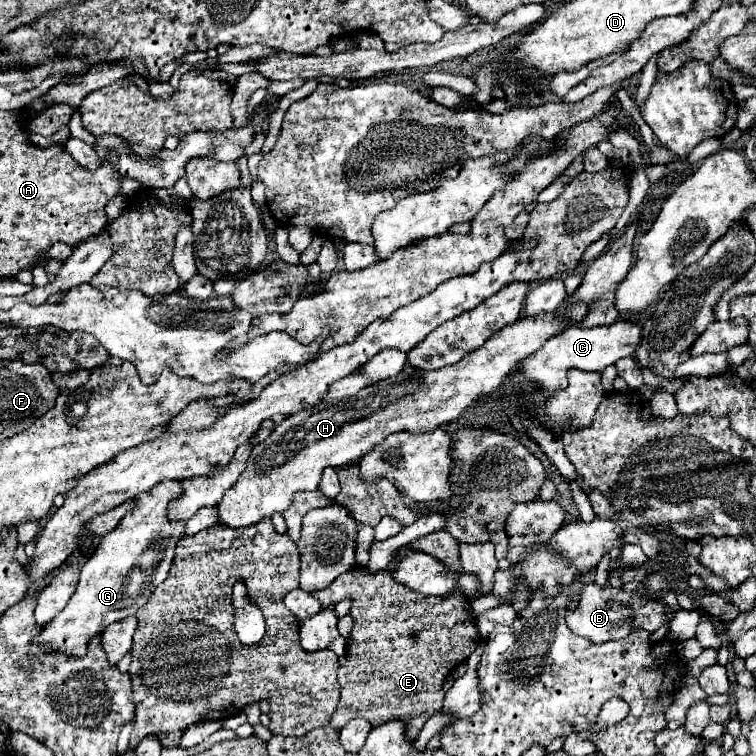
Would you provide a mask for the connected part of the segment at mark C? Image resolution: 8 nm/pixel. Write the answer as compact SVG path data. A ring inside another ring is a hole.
M617 319L615 323L601 327L573 325L563 333L551 337L537 353L527 357L521 367L521 377L525 379L525 383L539 383L543 395L553 395L565 389L569 369L603 371L605 367L615 365L623 357L633 357L639 343L641 343L641 325L625 319Z

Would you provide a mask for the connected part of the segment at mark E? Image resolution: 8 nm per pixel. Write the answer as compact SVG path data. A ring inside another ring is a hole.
M355 567L337 577L327 589L313 591L313 597L319 599L321 609L349 599L349 613L355 621L347 639L347 661L337 671L341 699L331 725L341 729L347 721L365 717L373 727L379 727L399 717L407 723L407 737L413 741L425 721L441 711L445 679L457 665L467 661L481 637L471 603L460 589L451 597L421 595L395 581L392 571L388 567L369 573L365 567Z

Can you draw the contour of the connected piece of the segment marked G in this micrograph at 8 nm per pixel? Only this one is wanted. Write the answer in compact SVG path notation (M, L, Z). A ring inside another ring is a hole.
M165 479L165 481L157 483L155 489L135 497L135 507L121 519L117 529L113 529L111 533L107 533L101 539L93 557L81 567L81 579L79 579L79 585L77 585L73 597L69 599L65 609L45 625L43 633L35 639L37 643L53 645L55 649L59 649L67 655L85 655L89 639L101 635L103 629L109 627L111 623L121 621L129 615L135 615L135 611L143 605L143 601L147 601L147 597L153 593L153 589L165 581L165 577L171 569L171 561L175 557L175 547L177 547L179 539L185 535L185 521L169 521L169 517L167 517L169 503L173 499L181 497L181 491L183 491L181 481Z

